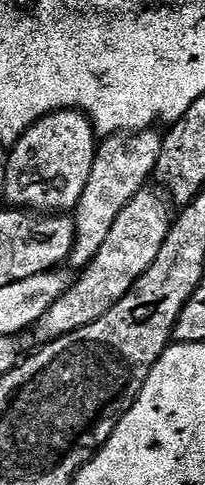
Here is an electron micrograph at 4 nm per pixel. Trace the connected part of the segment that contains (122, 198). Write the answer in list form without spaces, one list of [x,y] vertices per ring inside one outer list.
[[[150,129],[132,134],[110,134],[98,144],[89,180],[78,205],[73,210],[75,245],[72,246],[69,256],[72,270],[86,269],[88,263],[97,255],[97,251],[101,251],[101,243],[105,243],[109,227],[113,227],[113,219],[117,219],[117,215],[121,215],[121,211],[136,194],[144,190],[147,177],[149,181],[154,174],[162,141],[162,134],[155,132],[157,131]]]

